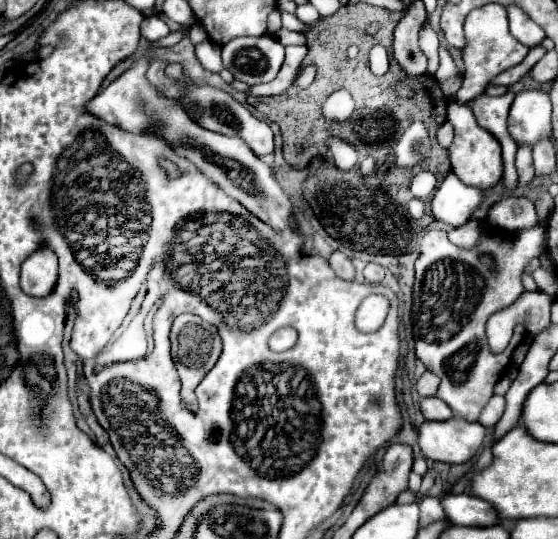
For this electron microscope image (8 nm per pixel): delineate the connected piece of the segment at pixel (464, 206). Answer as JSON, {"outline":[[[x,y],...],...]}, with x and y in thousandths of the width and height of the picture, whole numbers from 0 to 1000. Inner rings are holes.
{"outline":[[[803,321],[796,340],[778,358],[774,395],[781,410],[824,421],[849,399],[864,369],[867,369],[867,354],[853,347],[839,347],[814,321]]]}

